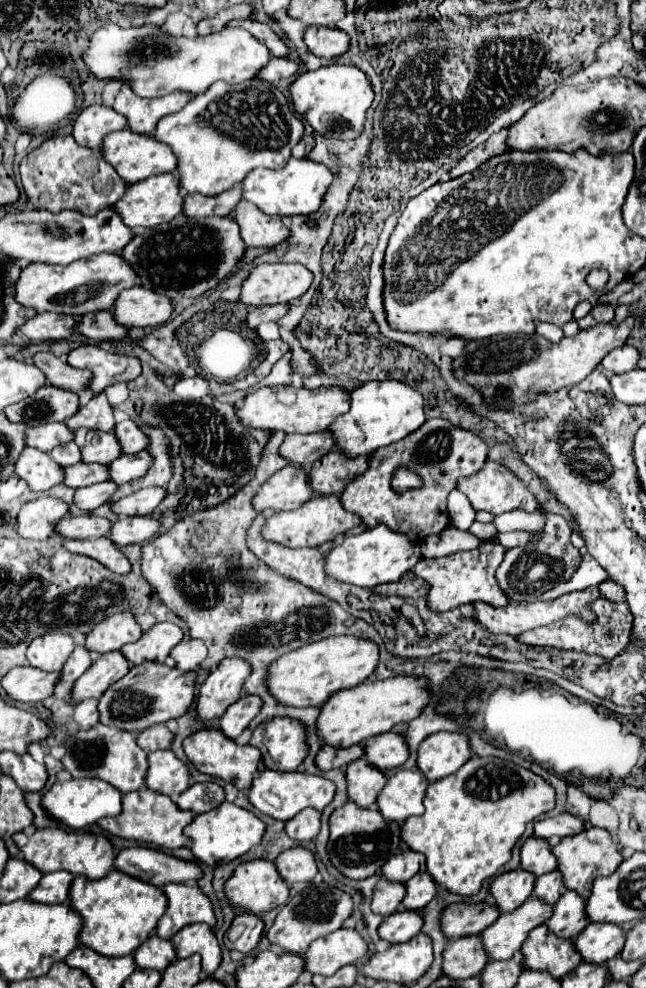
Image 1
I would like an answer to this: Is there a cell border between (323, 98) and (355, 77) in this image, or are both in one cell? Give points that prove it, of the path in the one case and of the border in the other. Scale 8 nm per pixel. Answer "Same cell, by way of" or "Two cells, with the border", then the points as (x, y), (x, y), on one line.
Same cell, by way of (337, 82)

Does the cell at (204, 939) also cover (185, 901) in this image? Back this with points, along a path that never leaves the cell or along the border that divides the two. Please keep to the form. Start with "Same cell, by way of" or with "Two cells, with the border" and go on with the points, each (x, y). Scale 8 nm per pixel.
Two cells, with the border (171, 940), (173, 935), (185, 927), (185, 925), (202, 923), (214, 928)

